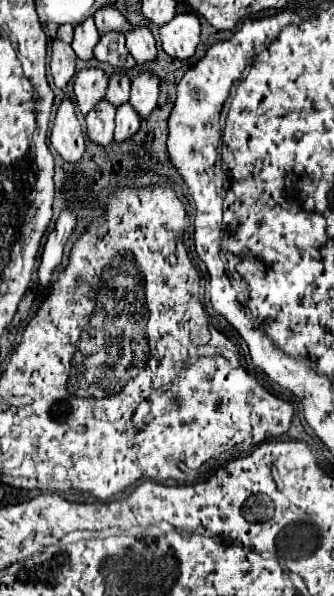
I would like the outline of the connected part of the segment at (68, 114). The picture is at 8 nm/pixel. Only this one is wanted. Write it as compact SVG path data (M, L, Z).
M64 96L64 100L56 112L50 142L56 148L56 152L60 154L60 158L66 162L78 162L84 156L84 134L82 134L80 122L76 118L74 104L70 102L68 96Z

